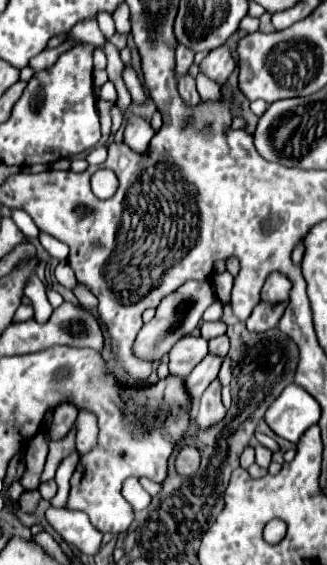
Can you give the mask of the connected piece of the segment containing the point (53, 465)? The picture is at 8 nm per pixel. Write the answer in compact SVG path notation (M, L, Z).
M74 425L66 438L58 441L50 441L49 452L40 477L40 483L53 479L60 462L76 449L75 434L76 427Z

